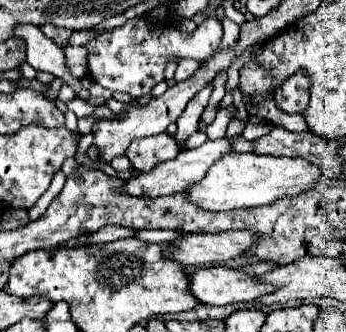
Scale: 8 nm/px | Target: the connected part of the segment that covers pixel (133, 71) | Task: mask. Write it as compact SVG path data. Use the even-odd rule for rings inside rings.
M146 18L128 20L124 26L104 32L88 48L88 72L110 92L128 92L134 98L146 96L152 86L164 80L164 66L170 56L194 58L204 62L220 46L222 24L216 18L206 18L192 34L182 34L168 20L150 22Z

